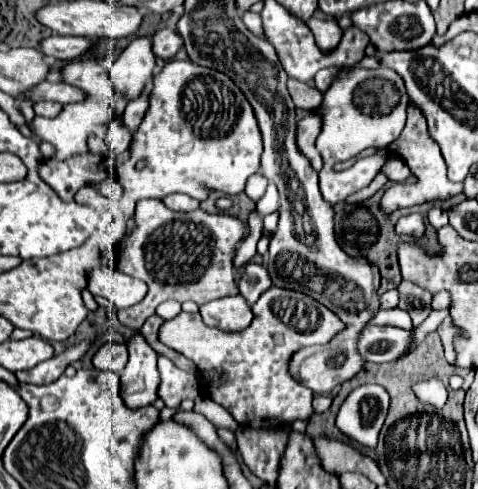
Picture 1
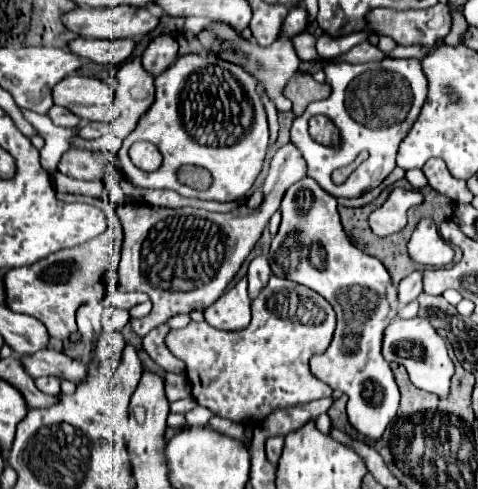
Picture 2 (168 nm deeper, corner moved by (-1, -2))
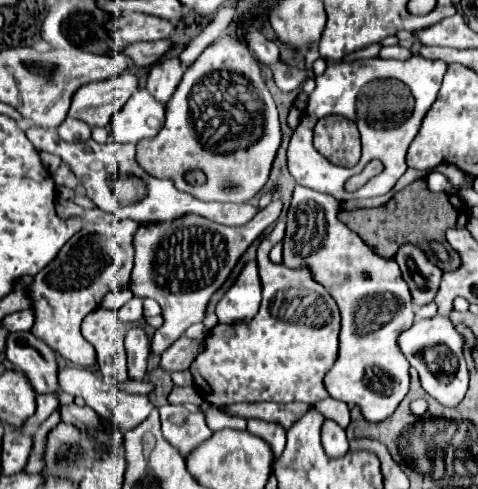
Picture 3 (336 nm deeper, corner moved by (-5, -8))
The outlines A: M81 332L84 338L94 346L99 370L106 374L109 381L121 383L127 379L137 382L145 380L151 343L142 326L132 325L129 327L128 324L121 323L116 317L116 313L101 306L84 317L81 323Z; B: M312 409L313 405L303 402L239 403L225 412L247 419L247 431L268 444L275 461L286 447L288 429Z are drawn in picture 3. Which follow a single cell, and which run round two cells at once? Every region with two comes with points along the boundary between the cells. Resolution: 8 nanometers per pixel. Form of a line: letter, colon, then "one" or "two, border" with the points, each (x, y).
A: two, border (129, 327), (124, 336), (126, 374), (128, 378)
B: two, border (247, 419), (257, 417), (266, 421), (276, 422), (286, 431)

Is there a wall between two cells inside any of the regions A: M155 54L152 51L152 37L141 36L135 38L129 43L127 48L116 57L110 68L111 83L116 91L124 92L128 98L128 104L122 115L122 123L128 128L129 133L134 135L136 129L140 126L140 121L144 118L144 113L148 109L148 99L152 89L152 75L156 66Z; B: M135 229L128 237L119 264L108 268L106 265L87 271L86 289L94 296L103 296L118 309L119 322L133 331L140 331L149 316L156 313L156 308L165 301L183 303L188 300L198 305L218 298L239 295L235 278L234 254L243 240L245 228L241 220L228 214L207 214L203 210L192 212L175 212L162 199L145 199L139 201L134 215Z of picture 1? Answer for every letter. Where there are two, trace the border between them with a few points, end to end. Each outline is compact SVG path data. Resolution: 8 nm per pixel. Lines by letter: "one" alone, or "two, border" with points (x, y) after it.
A: two, border (151, 79), (145, 83), (139, 95), (128, 101)
B: two, border (115, 266), (128, 275), (137, 277), (147, 287), (142, 299), (118, 309)

